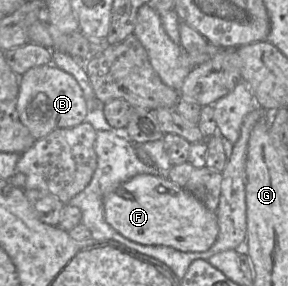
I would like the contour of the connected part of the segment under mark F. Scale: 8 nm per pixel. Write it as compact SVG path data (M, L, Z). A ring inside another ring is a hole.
M138 174L130 178L104 197L103 206L110 226L143 245L204 252L214 244L219 233L216 213L208 210L192 193L161 175Z

